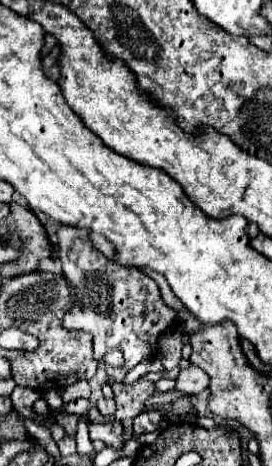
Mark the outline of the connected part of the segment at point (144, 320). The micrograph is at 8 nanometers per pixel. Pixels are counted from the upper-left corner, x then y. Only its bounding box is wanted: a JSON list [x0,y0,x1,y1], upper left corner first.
[57,226,175,368]

